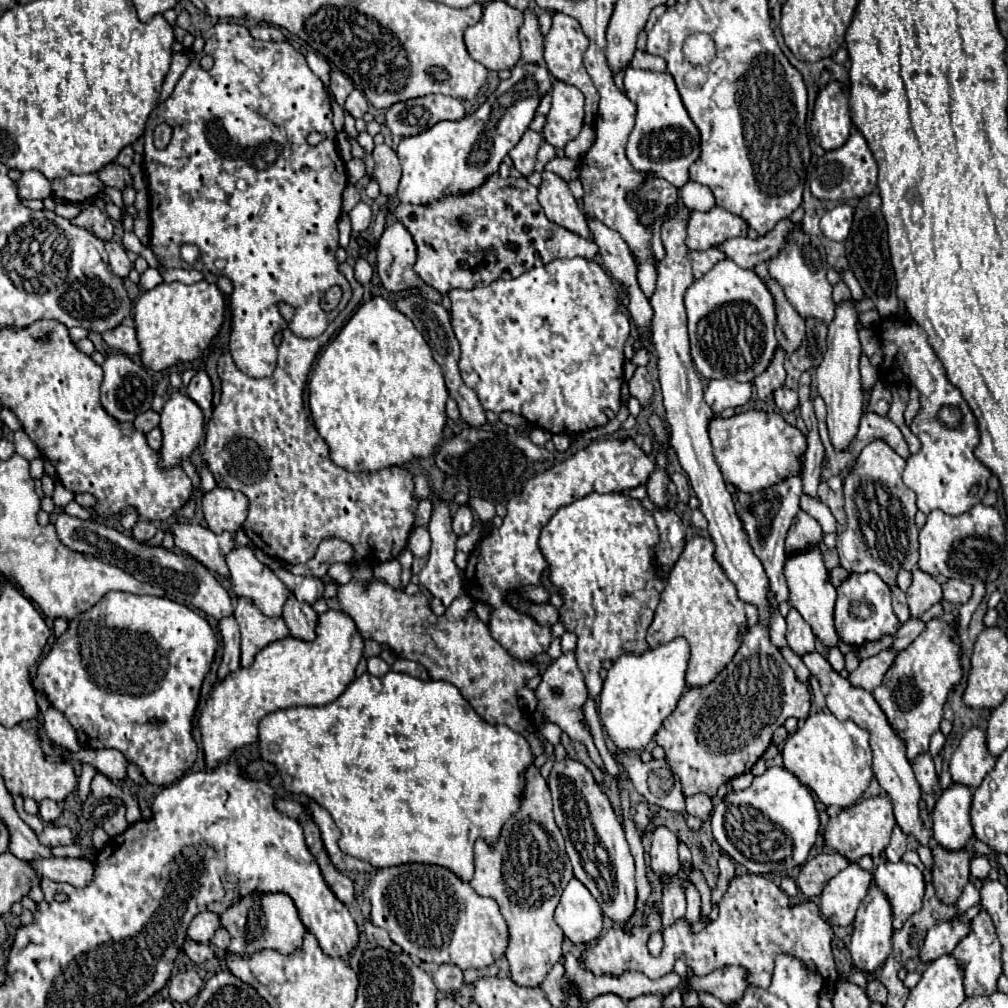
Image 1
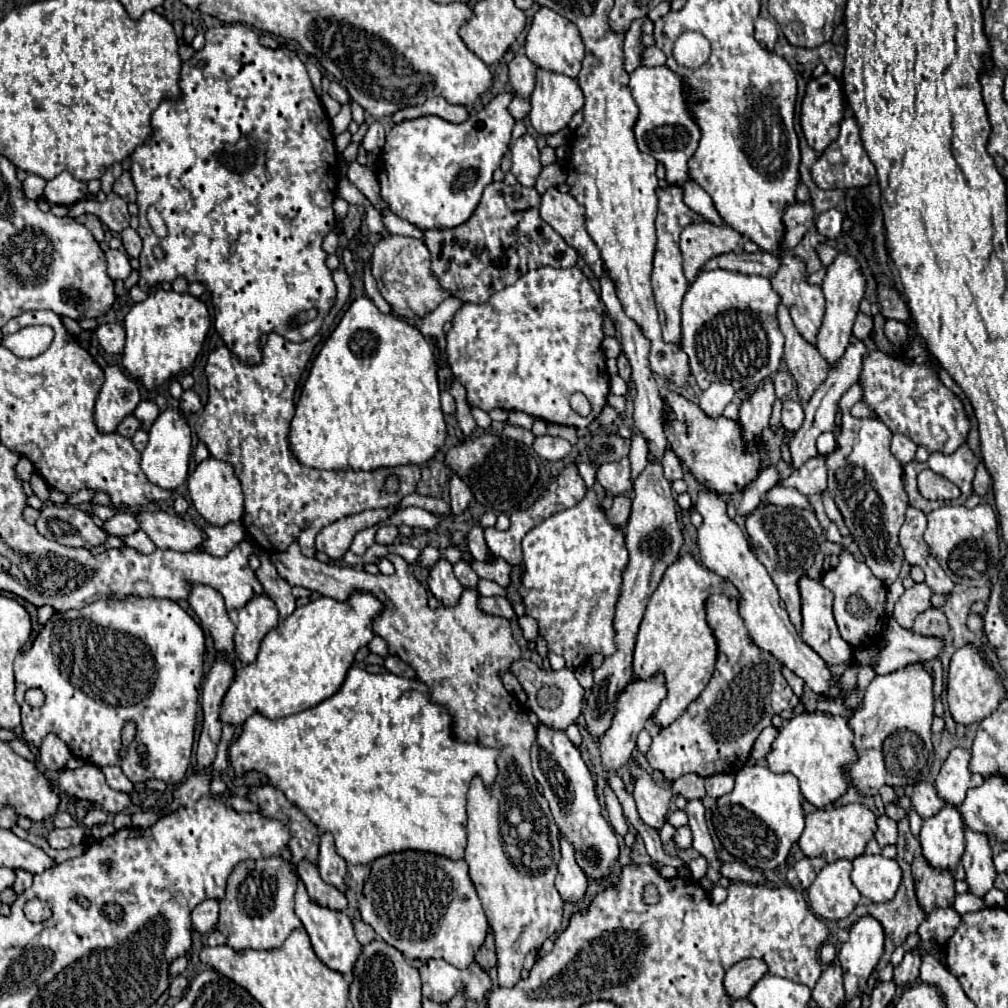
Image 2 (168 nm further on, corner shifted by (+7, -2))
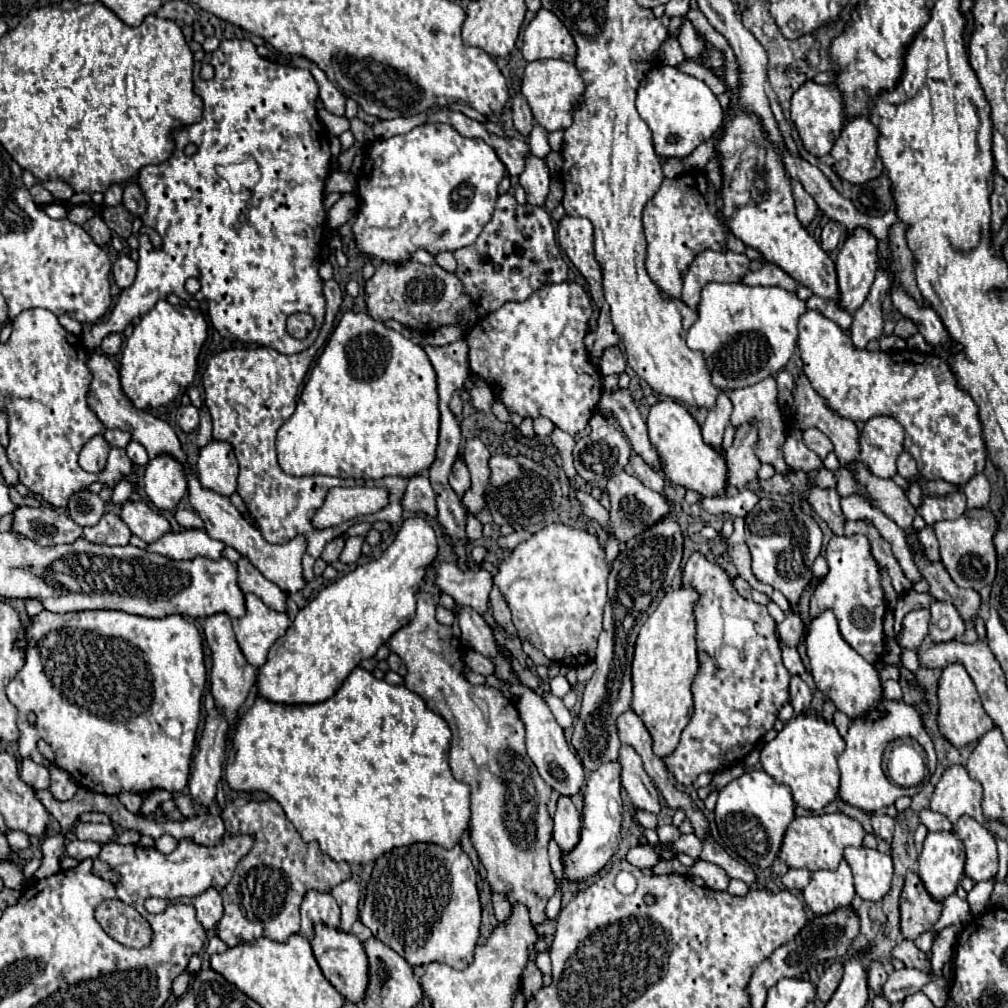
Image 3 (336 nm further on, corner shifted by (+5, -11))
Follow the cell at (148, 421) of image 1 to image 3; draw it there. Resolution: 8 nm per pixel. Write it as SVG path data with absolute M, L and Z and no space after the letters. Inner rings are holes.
M106 429L104 435L112 447L126 447L132 441L132 435L128 431L122 431L122 429Z

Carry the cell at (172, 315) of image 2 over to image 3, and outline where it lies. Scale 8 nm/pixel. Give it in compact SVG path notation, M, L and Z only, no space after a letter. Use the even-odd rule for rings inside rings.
M158 301L156 307L142 317L126 339L120 359L120 385L126 397L138 409L158 409L170 403L180 389L186 389L196 375L198 353L208 337L208 325L200 311L176 307Z

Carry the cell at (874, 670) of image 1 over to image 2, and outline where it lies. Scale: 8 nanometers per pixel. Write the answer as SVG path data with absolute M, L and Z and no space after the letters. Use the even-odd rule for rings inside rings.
M892 616L884 622L884 636L888 636L888 646L878 654L874 666L876 674L890 674L912 662L930 662L944 650L942 638L928 638L914 630L906 630Z

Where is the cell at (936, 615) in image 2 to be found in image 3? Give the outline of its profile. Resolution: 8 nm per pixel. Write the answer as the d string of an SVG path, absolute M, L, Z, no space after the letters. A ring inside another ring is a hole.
M934 601L930 605L930 613L932 613L932 619L930 619L928 637L934 643L960 639L964 635L964 621L960 619L960 615L952 603Z

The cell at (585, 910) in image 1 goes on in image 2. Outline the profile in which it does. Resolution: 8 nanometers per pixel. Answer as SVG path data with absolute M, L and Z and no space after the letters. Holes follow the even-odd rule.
M560 834L560 862L558 862L558 874L556 874L556 888L560 896L566 902L580 902L586 892L586 874L576 864L576 850L572 842Z

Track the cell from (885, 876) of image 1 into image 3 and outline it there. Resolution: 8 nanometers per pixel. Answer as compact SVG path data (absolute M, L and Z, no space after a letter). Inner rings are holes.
M848 847L844 859L852 869L854 887L866 901L880 901L890 893L892 885L892 859L876 849ZM862 849L862 851L860 851Z

